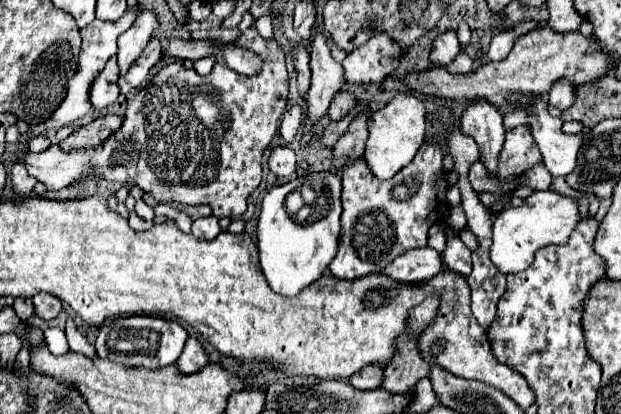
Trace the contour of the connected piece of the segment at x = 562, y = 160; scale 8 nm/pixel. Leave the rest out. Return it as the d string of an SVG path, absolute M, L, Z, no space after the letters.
M512 93L508 97L508 105L512 109L522 109L528 113L528 127L530 127L530 133L534 137L534 141L538 143L540 147L540 153L544 157L544 165L546 169L552 173L552 177L564 177L568 173L574 171L576 167L576 155L578 155L578 149L582 145L582 135L564 135L562 133L562 119L556 119L556 117L550 117L548 113L548 97L526 97L526 95L520 95L520 93Z

